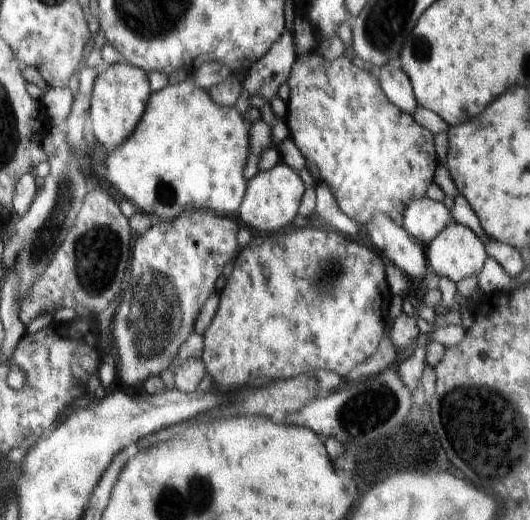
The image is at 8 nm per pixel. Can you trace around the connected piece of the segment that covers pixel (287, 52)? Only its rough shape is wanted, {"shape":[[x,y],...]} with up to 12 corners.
{"shape":[[285,27],[241,83],[251,96],[273,100],[296,58]]}

